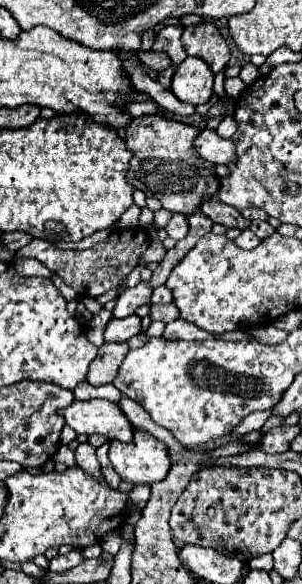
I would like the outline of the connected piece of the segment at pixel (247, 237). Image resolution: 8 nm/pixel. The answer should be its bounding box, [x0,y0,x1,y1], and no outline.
[235,228,261,248]

